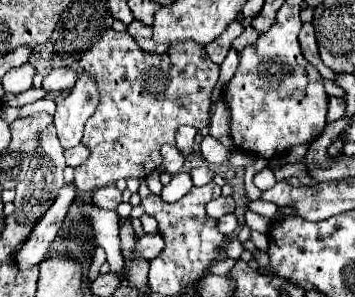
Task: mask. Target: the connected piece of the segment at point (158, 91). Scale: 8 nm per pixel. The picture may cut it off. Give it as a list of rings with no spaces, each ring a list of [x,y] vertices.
[[[109,28],[103,38],[81,56],[81,68],[95,76],[101,94],[101,102],[95,114],[87,120],[83,136],[83,144],[91,150],[91,156],[75,170],[75,186],[81,192],[113,186],[119,178],[147,178],[161,166],[161,146],[175,146],[175,132],[181,124],[189,124],[201,130],[209,122],[207,112],[211,106],[211,90],[219,78],[219,66],[207,58],[205,50],[197,42],[173,42],[165,54],[151,54],[141,50],[139,44],[135,44],[135,38],[127,34],[127,30],[115,32]]]

